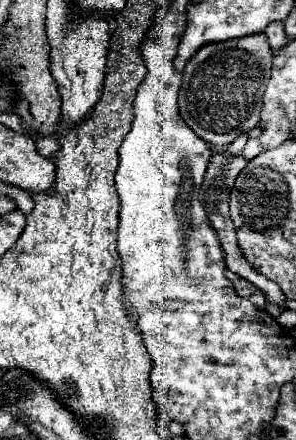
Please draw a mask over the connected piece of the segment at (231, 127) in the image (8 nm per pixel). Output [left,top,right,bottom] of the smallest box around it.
[178,33,272,151]

